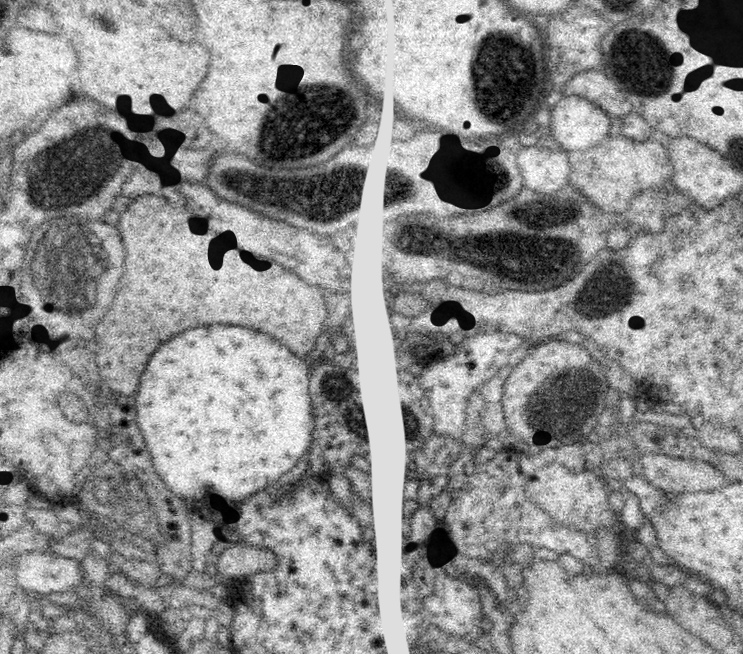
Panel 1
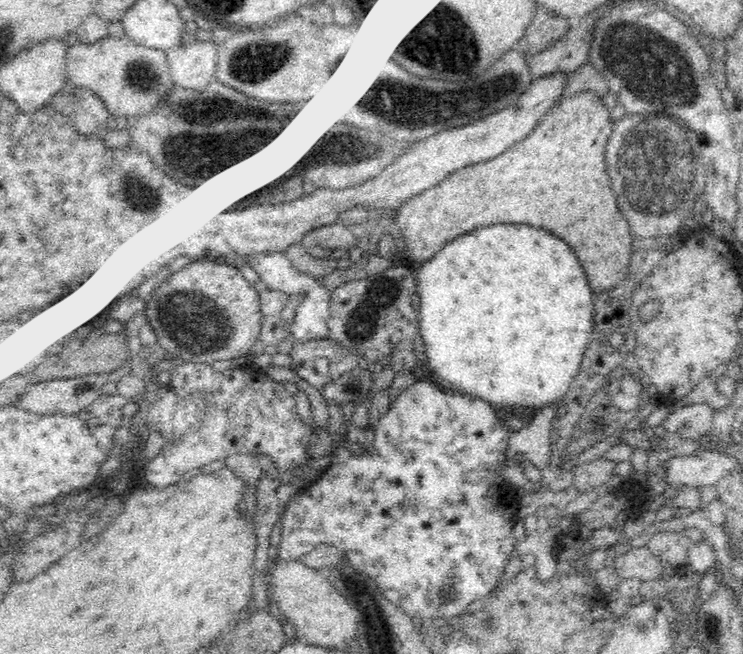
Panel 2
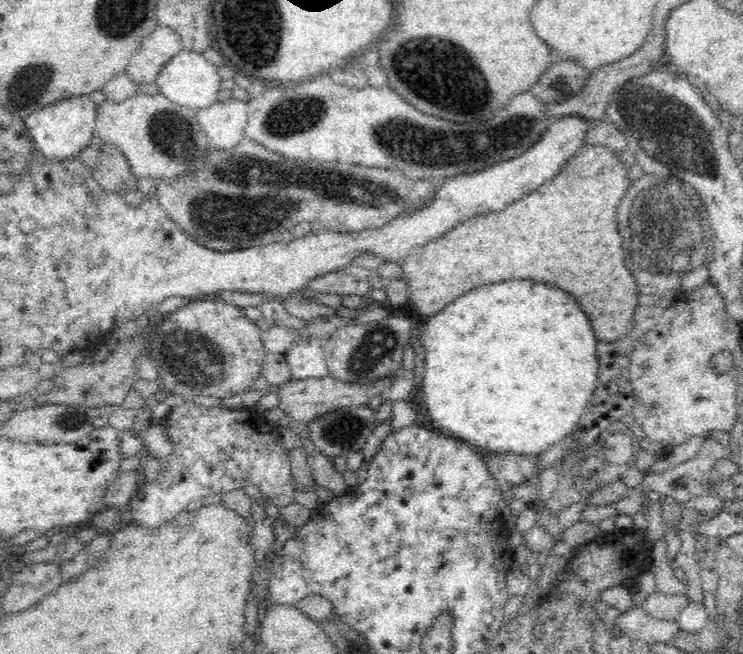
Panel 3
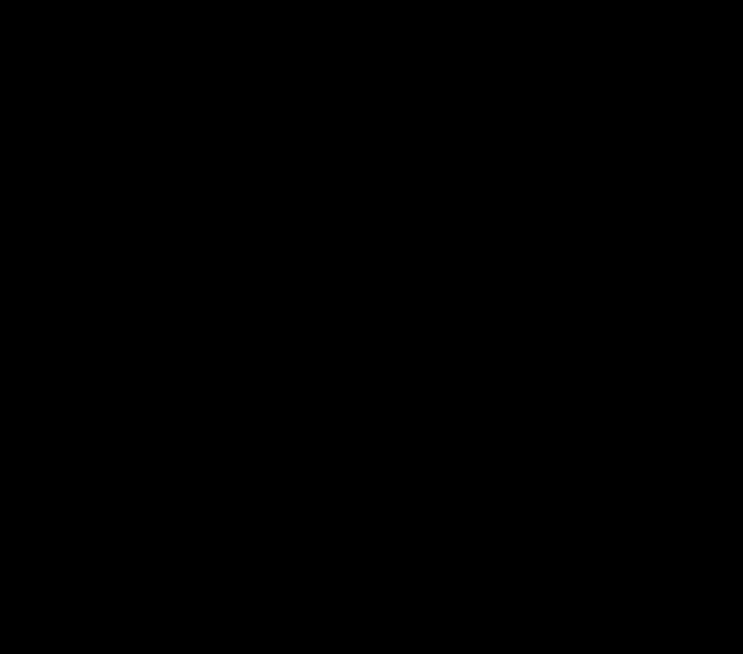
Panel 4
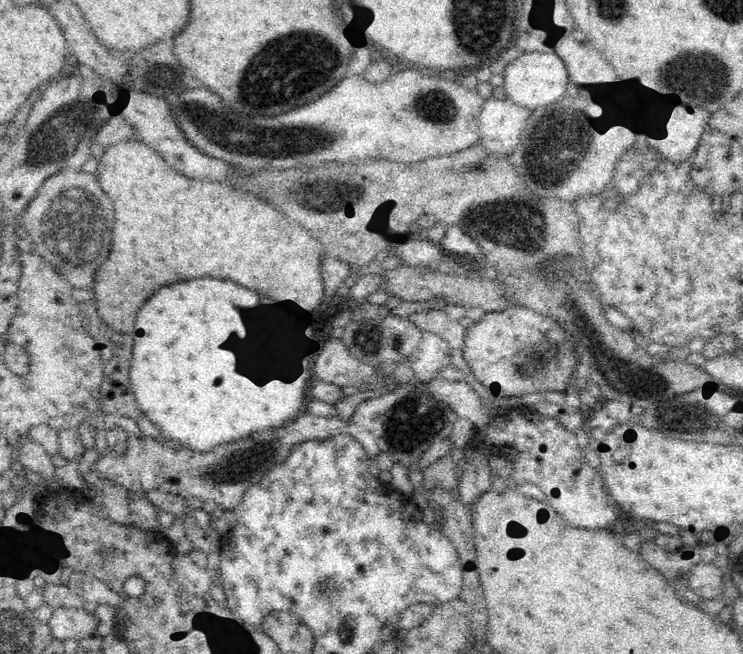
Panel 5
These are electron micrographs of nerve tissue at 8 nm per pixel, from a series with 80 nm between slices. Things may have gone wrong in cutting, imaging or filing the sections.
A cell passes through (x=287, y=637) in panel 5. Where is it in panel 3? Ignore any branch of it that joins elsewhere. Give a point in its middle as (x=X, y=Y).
(x=438, y=644)

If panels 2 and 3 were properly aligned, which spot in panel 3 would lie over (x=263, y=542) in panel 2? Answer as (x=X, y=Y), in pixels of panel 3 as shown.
(x=250, y=584)

